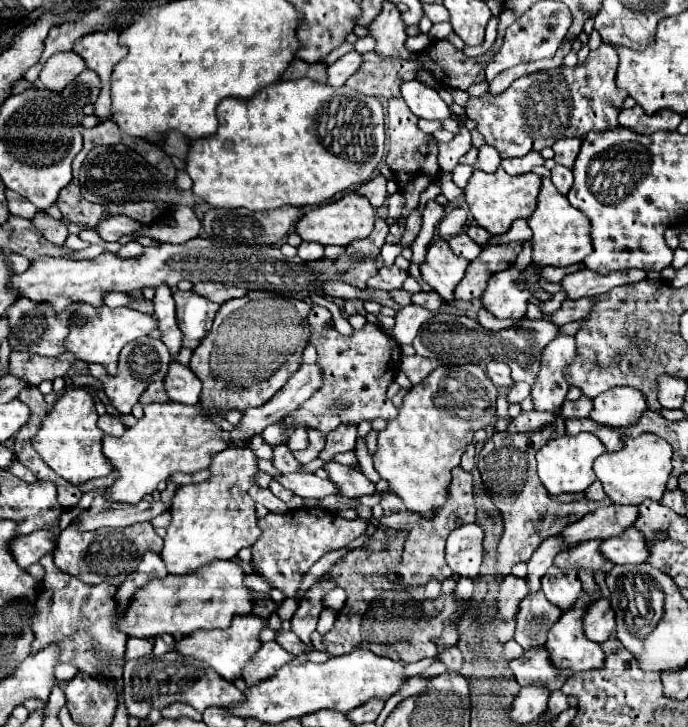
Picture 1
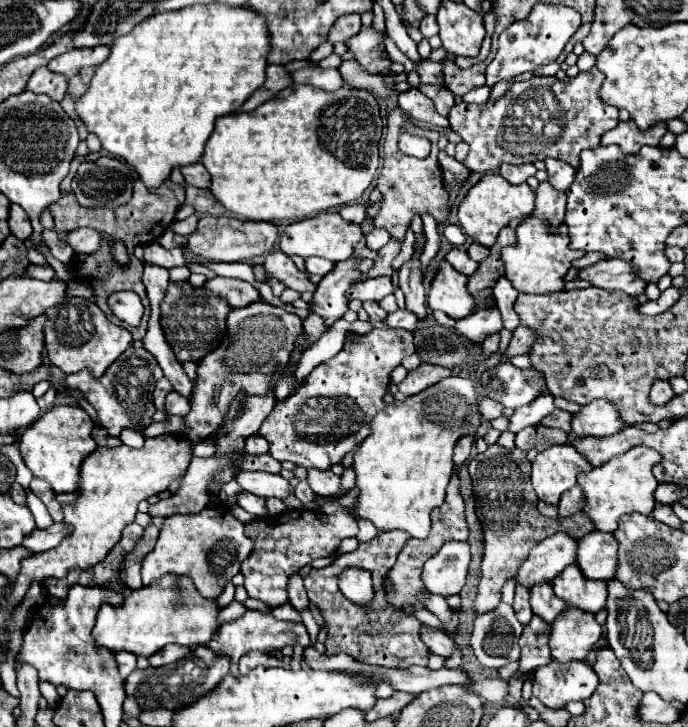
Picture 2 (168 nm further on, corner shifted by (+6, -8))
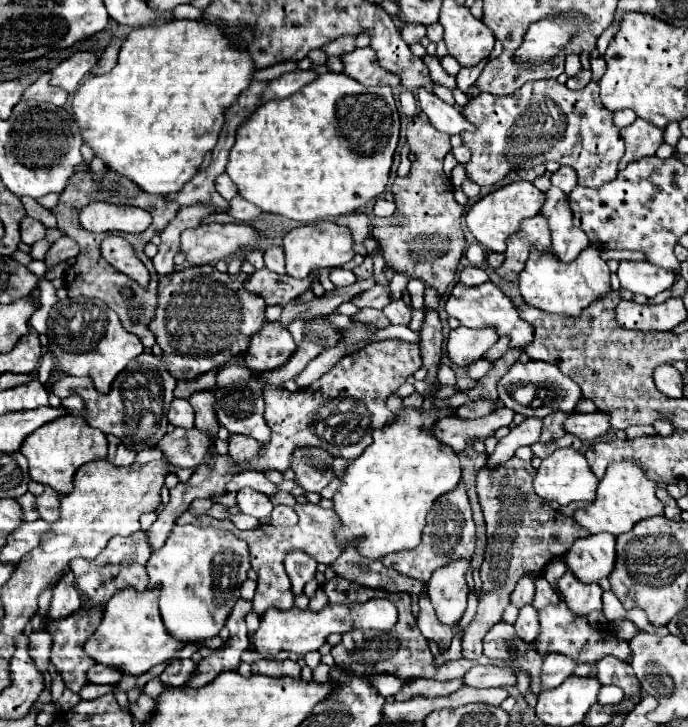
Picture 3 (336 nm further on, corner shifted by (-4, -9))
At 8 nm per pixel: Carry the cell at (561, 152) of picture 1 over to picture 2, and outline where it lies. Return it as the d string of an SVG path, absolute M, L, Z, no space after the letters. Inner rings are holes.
M546 158L546 172L548 172L548 182L556 188L556 190L566 190L572 182L574 182L574 174L576 170L566 164L564 160L556 160L556 158Z

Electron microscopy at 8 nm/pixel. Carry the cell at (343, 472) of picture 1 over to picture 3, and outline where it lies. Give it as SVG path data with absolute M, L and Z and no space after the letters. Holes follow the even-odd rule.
M298 447L294 451L290 469L296 473L294 481L304 491L316 491L316 493L320 493L334 479L332 467L328 467L328 469L316 469L316 467L308 465L308 461L322 461L322 459L332 459L332 455L326 449L322 449L322 447Z

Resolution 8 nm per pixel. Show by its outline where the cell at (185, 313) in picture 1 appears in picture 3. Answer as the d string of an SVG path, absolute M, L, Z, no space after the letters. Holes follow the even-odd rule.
M212 265L190 267L158 277L158 307L150 331L156 335L164 367L172 377L196 379L248 349L250 339L266 323L266 303L260 295L244 287L246 281L248 275L244 271L230 275L220 273Z

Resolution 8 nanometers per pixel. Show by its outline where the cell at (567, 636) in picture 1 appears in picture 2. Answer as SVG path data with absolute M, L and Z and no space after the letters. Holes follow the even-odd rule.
M584 660L558 662L538 668L534 672L532 694L548 708L562 708L570 700L586 700L598 686L598 676Z

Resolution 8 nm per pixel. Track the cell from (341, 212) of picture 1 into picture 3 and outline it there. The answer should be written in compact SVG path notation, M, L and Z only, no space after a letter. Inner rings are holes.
M318 221L312 225L304 225L298 229L292 229L284 235L284 253L286 253L286 273L292 277L308 277L312 271L318 269L332 269L348 263L354 257L352 251L352 237L348 229L332 223L332 221Z

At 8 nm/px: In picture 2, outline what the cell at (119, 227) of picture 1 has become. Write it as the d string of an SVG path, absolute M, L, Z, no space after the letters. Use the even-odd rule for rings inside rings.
M78 228L78 230L70 232L64 240L74 248L76 254L92 254L100 248L102 234L94 228Z

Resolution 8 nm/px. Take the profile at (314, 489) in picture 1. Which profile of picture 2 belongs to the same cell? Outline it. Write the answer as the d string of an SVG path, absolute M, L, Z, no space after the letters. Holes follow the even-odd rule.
M240 472L236 476L238 484L246 490L252 492L256 496L262 498L286 498L290 494L294 494L294 486L282 478L280 474L268 474L268 472Z

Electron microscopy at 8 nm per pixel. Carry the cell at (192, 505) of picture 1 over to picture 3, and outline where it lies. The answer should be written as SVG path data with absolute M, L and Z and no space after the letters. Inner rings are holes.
M174 525L164 547L154 551L146 563L148 589L154 585L160 587L160 615L170 637L186 645L202 643L206 639L216 637L222 631L234 603L240 599L240 585L244 583L248 569L250 569L248 545L236 539L232 533L216 529L216 527Z

